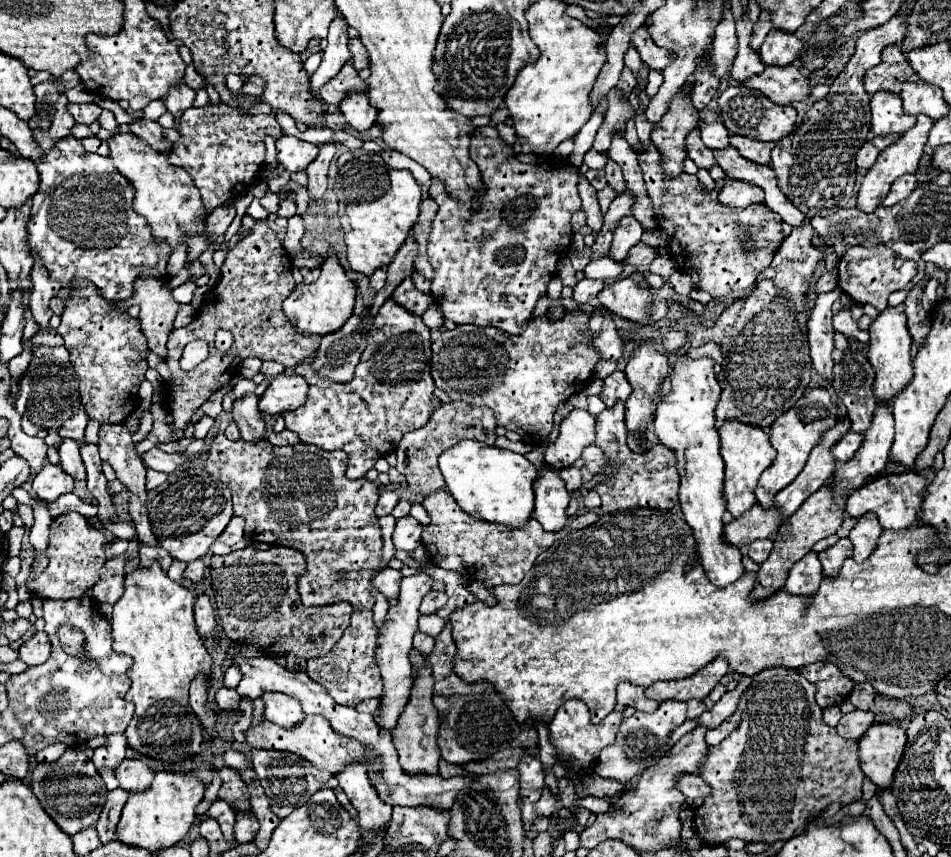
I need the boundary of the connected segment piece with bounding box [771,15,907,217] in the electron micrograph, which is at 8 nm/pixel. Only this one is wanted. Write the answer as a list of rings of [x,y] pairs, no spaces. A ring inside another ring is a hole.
[[[893,15],[889,23],[863,31],[857,39],[857,49],[851,61],[831,83],[829,93],[813,103],[813,107],[805,113],[805,123],[801,123],[773,147],[771,163],[779,187],[787,195],[787,199],[807,217],[831,215],[833,211],[849,205],[857,171],[855,155],[861,149],[861,143],[867,141],[871,129],[871,95],[863,87],[863,75],[879,63],[883,47],[903,43],[905,27],[907,17]]]

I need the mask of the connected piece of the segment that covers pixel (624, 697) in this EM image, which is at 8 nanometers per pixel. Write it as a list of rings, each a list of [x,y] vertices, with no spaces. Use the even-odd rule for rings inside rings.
[[[629,681],[625,683],[619,683],[617,685],[617,703],[619,705],[631,705],[635,707],[637,711],[643,711],[643,713],[653,713],[659,703],[657,701],[651,701],[643,695],[645,687],[639,687],[639,685],[633,685]]]

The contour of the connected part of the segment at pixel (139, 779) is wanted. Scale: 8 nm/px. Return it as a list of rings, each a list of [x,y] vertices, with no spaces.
[[[123,759],[115,767],[119,787],[127,791],[145,791],[153,781],[153,771],[141,759]]]

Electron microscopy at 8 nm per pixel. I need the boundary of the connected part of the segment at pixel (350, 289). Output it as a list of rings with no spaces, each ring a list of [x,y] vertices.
[[[329,251],[329,255],[323,261],[319,279],[315,283],[311,283],[311,285],[297,285],[293,289],[293,293],[283,301],[283,311],[285,311],[287,319],[289,319],[289,323],[299,333],[327,335],[327,333],[337,331],[337,327],[341,327],[353,315],[355,297],[357,297],[357,283],[353,283],[347,277],[347,273],[341,267],[337,255],[333,251]]]

